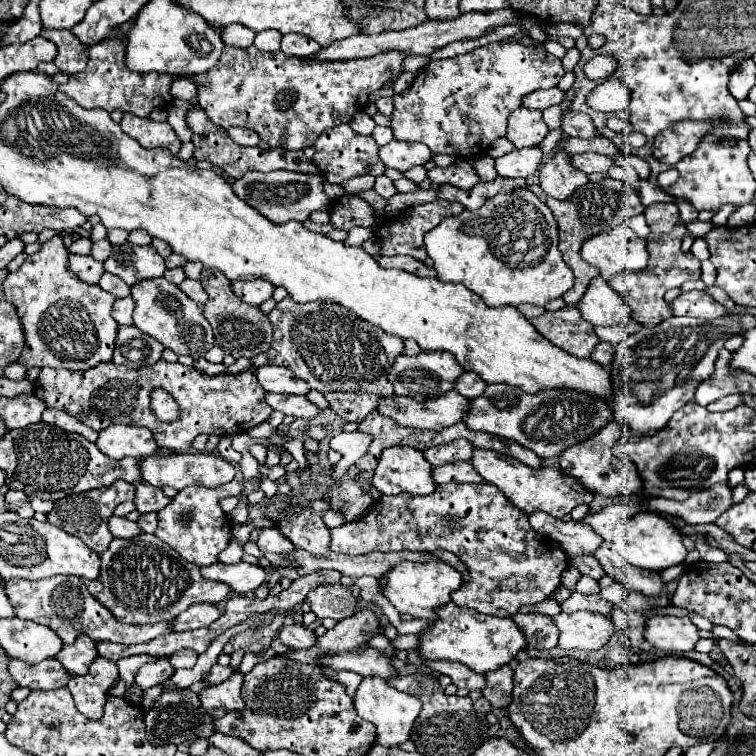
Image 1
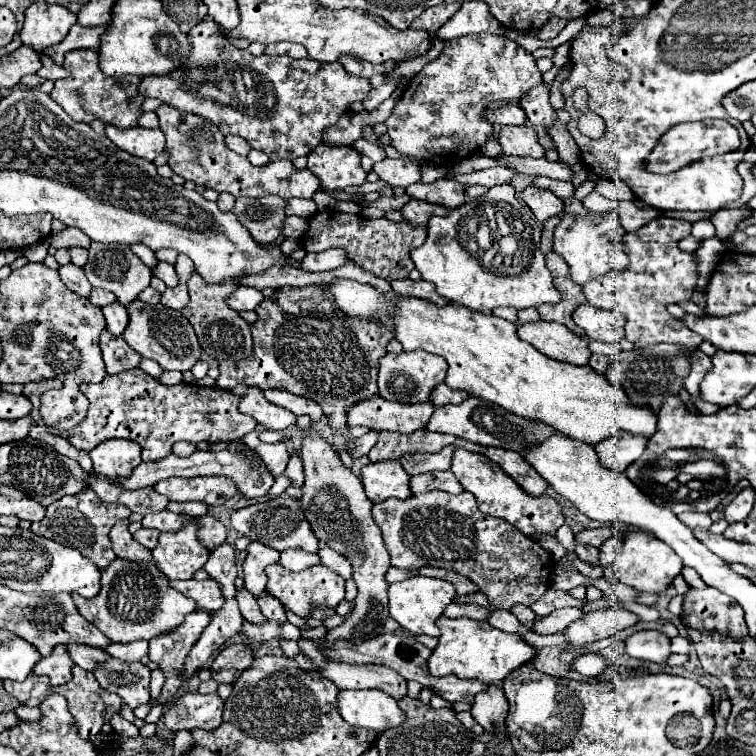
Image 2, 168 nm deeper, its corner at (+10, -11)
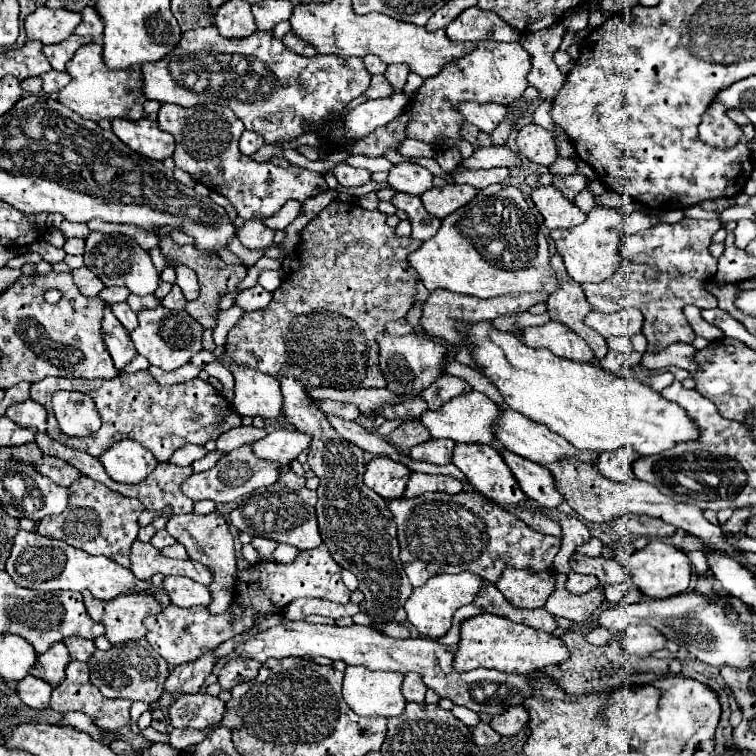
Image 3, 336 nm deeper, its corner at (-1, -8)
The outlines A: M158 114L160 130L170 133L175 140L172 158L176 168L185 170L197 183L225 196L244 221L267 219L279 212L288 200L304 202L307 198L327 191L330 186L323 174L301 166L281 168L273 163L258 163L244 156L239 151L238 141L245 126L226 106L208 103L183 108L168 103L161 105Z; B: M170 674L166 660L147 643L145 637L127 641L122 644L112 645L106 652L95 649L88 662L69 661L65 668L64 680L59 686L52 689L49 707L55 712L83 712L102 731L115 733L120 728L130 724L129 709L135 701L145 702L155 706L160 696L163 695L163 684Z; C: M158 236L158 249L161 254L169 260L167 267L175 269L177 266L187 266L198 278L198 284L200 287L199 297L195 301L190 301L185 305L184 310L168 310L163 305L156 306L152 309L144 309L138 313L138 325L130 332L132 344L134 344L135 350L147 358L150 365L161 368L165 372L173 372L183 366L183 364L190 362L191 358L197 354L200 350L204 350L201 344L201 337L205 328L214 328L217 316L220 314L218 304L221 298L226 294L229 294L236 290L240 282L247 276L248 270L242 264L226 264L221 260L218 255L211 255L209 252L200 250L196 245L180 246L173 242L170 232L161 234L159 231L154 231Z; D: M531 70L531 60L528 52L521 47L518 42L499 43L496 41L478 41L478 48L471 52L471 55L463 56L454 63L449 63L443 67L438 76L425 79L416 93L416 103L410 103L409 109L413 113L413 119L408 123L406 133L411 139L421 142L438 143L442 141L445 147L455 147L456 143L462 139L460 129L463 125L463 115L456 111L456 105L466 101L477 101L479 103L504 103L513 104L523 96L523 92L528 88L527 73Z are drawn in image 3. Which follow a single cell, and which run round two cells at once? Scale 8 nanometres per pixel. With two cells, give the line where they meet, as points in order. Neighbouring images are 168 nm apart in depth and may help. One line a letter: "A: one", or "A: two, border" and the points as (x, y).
A: one
B: two, border (86, 662), (90, 682), (105, 696), (108, 698), (124, 698), (132, 702)
C: two, border (185, 309), (194, 319), (203, 329)
D: one

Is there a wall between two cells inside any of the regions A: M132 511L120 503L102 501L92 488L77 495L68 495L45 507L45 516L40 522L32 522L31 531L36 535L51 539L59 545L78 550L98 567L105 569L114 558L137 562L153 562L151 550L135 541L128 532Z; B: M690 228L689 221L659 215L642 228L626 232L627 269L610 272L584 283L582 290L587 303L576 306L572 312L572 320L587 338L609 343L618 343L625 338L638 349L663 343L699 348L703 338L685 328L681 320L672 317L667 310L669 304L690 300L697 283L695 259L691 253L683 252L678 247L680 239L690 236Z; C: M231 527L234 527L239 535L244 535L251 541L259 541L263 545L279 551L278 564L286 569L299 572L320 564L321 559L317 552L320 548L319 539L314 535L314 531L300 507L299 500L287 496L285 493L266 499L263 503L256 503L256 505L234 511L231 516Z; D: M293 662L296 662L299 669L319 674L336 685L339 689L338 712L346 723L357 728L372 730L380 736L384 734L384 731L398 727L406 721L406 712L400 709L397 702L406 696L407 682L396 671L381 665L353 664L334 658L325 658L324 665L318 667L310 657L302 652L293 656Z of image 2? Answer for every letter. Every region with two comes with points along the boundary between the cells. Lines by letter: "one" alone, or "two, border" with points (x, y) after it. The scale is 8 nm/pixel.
A: two, border (127, 519), (121, 518), (108, 532), (108, 541), (111, 550), (116, 556)
B: two, border (587, 302), (598, 308), (618, 311), (625, 318), (625, 337)
C: two, border (280, 552), (292, 548), (316, 552)
D: two, border (339, 690), (376, 688), (388, 694), (396, 702)

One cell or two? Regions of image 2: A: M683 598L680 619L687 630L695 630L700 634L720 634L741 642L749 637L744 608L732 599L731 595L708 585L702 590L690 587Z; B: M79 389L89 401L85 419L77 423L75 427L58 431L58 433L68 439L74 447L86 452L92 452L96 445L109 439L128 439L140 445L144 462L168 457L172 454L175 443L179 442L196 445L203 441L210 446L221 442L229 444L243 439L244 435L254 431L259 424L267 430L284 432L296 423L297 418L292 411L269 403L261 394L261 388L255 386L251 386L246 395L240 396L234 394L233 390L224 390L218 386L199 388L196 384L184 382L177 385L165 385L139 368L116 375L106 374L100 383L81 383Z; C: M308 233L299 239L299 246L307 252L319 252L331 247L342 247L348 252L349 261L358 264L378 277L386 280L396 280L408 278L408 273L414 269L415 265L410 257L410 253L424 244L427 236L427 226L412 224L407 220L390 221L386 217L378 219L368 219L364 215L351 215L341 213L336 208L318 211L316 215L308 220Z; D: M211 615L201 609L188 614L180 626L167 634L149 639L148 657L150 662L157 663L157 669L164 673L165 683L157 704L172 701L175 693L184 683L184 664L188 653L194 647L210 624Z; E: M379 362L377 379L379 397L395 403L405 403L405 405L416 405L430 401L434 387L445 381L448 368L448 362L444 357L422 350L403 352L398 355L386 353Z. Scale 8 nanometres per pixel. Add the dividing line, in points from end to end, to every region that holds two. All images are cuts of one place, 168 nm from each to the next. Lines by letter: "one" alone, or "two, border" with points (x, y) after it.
A: one
B: two, border (241, 396), (237, 408), (241, 412), (250, 414), (259, 423)
C: one
D: one
E: one

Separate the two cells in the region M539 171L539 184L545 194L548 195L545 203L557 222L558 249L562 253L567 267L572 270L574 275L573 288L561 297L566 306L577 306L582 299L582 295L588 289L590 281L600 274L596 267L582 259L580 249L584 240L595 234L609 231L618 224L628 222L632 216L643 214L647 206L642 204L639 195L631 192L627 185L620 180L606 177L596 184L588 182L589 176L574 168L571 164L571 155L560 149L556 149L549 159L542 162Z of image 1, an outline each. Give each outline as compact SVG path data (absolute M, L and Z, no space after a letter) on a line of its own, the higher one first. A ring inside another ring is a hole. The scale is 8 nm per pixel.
M556 149L539 167L539 184L548 197L566 200L577 188L588 183L588 175L571 164L569 153Z
M609 177L596 182L596 184L590 182L584 184L584 186L577 188L566 200L556 200L556 198L548 197L545 203L552 211L552 215L557 222L558 249L562 253L567 267L572 270L574 275L573 288L561 297L566 306L577 306L582 299L582 295L588 289L590 281L600 274L596 267L591 266L591 264L582 259L580 249L584 240L595 234L609 231L614 226L618 226L618 224L628 222L632 216L643 214L647 206L644 206L640 201L639 195L631 192L622 181Z

